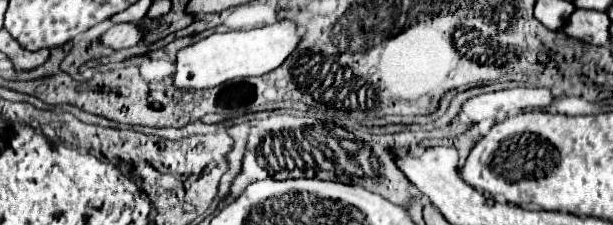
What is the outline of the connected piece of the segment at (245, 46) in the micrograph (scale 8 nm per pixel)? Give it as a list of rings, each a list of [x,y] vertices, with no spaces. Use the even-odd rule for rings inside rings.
[[[280,20],[262,28],[246,30],[246,32],[224,32],[212,34],[196,44],[190,44],[178,50],[176,70],[174,70],[174,86],[178,90],[204,90],[218,86],[222,82],[246,76],[262,76],[270,70],[278,68],[298,46],[300,36],[296,32],[294,22]]]

